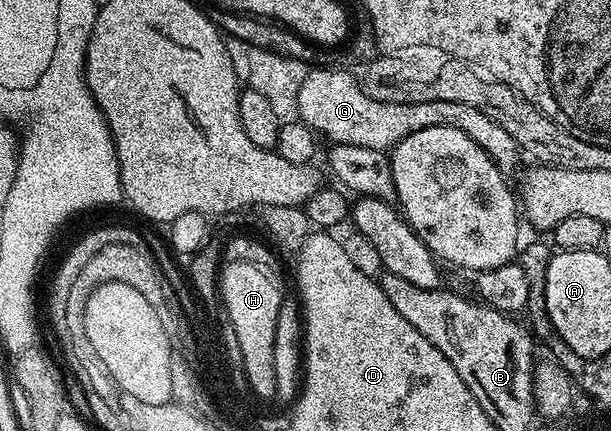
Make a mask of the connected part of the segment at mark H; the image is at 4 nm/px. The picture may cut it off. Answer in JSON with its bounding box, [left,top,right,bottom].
[220,262,284,394]

